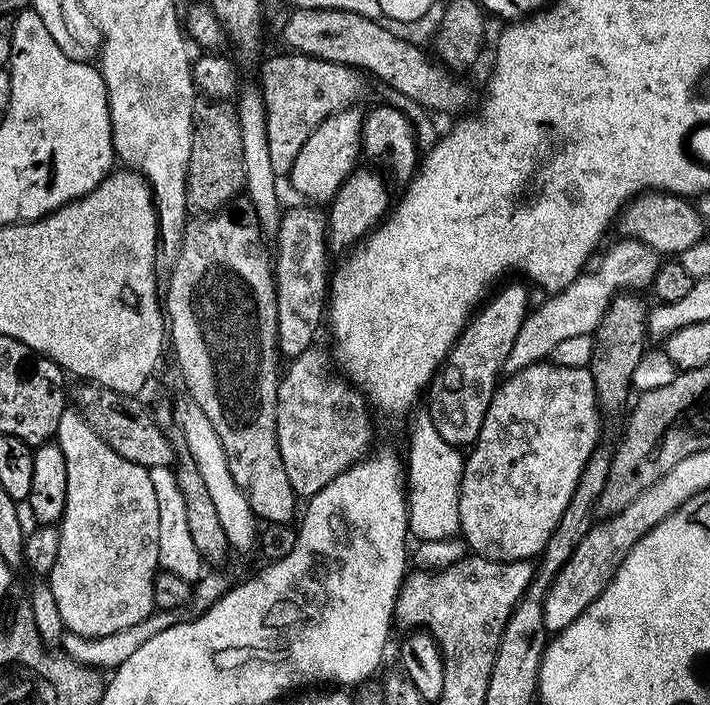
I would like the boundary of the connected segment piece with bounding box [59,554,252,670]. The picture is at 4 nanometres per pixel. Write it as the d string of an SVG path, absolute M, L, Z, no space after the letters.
M242 554L233 557L222 569L214 568L203 573L193 585L192 599L182 607L174 607L172 610L155 609L150 615L142 619L141 622L136 622L123 630L115 631L113 634L99 636L97 639L88 639L85 636L65 631L59 643L61 651L64 655L70 657L72 661L76 661L80 665L88 665L97 670L105 670L104 668L115 670L120 667L122 662L126 662L126 659L130 658L143 643L150 641L155 635L162 633L163 630L170 629L171 626L201 617L218 598L224 597L240 581L247 579L252 572L252 569L250 569L252 562L249 558L249 555Z

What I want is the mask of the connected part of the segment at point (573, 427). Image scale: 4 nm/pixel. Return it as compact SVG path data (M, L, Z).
M539 362L526 366L507 378L499 381L498 387L492 393L492 401L482 422L482 430L478 434L475 444L471 445L470 454L467 453L463 461L463 472L460 480L460 497L458 498L458 514L460 515L459 535L465 545L475 555L485 556L491 560L532 560L539 557L544 551L550 534L558 526L566 506L570 506L570 494L574 494L574 486L578 486L578 478L586 466L586 462L592 456L592 451L598 446L596 440L600 436L601 409L596 403L596 387L591 372L585 368L571 368L570 366L558 365L553 362Z

